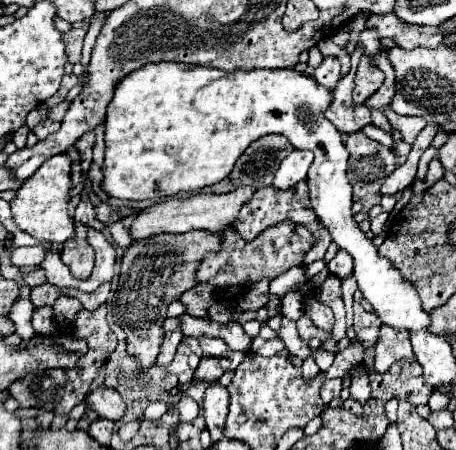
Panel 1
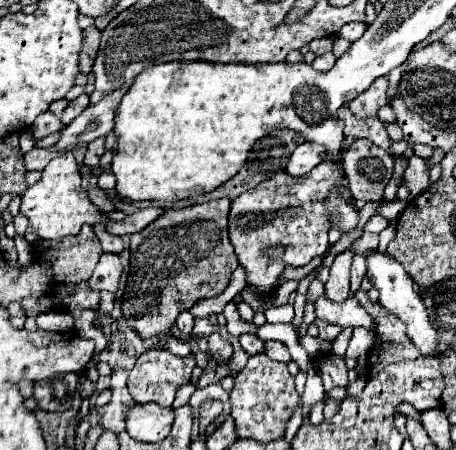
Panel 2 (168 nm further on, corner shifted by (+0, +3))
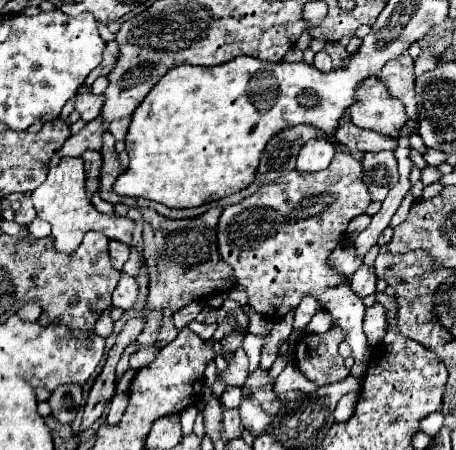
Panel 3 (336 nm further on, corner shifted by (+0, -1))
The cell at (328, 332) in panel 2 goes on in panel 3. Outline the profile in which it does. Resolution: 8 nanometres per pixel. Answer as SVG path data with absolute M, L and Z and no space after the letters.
M332 327L322 335L302 335L294 347L294 361L298 371L318 387L348 377L350 371L338 353L338 345L344 341L344 337L346 333L340 327Z

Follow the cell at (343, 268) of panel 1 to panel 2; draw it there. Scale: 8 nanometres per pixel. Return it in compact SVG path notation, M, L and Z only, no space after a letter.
M354 255L352 257L352 269L350 269L350 291L356 293L360 287L360 281L366 275L366 267L364 267L364 255Z

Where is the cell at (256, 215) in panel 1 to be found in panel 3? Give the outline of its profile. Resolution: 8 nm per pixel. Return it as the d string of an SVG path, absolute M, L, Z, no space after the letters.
M338 151L328 169L318 173L290 171L248 199L226 207L216 233L220 259L234 269L236 281L248 293L248 305L266 319L282 319L306 295L312 295L334 317L334 325L346 331L352 357L362 359L366 355L362 331L366 307L350 291L350 279L330 265L330 253L342 241L348 223L362 215L370 203L360 161Z

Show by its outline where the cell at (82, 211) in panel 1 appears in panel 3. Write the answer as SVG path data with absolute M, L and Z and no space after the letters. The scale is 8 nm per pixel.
M110 241L110 261L112 261L112 265L114 265L118 271L122 271L124 263L128 261L128 253L130 253L130 247L128 247L128 245Z

